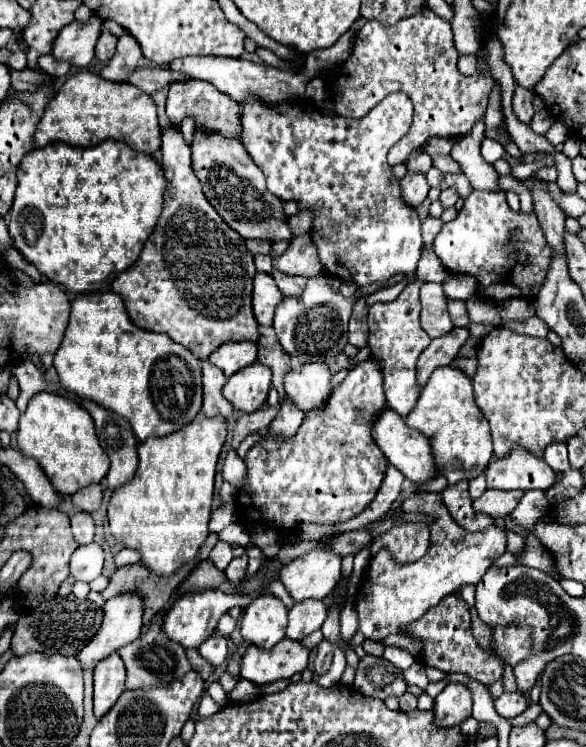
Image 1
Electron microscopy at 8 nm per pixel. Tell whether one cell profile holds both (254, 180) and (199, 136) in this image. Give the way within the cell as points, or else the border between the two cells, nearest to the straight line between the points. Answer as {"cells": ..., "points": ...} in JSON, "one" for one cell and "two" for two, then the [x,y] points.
{"cells":"one","points":[[249,173]]}

